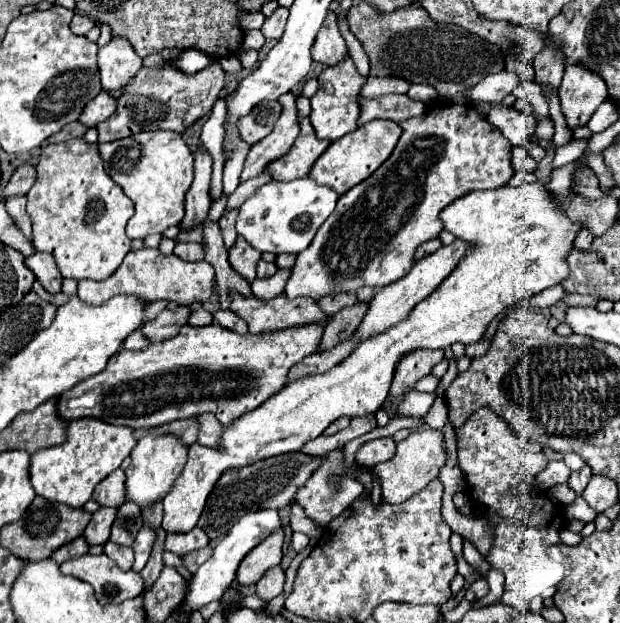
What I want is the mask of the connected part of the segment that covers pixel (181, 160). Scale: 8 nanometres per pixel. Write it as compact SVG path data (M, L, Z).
M156 130L156 132L140 132L122 140L98 144L98 154L104 160L106 174L124 190L124 194L134 202L134 216L126 224L128 238L146 238L148 234L162 234L170 226L178 226L184 218L184 194L192 184L194 176L194 156L188 150L186 142L176 132Z

